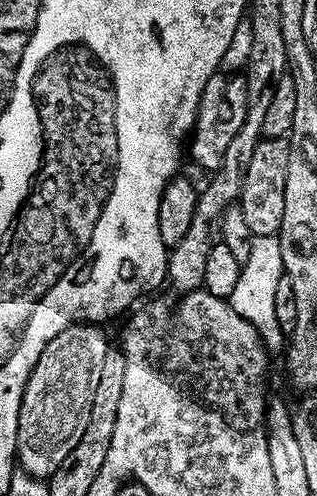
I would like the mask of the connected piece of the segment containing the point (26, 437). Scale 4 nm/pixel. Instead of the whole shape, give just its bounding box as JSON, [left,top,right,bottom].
[16,324,108,480]

